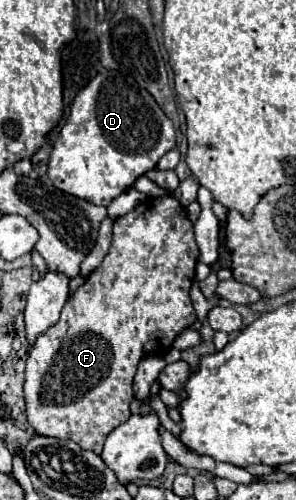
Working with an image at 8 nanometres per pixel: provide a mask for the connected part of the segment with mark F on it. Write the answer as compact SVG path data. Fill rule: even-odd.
M164 195L164 197L150 197L144 203L140 203L136 209L132 209L130 213L118 217L114 221L114 239L112 239L112 247L108 251L108 255L104 257L100 269L96 269L82 287L78 287L76 293L72 293L72 297L66 301L60 319L56 325L52 325L52 329L48 329L46 333L42 333L36 343L32 345L32 351L28 353L26 359L26 381L24 381L24 399L26 399L26 415L28 415L28 423L34 427L36 435L48 435L48 437L58 437L58 439L72 439L74 443L78 443L82 449L94 451L94 453L102 453L102 445L108 437L110 431L114 431L118 425L122 425L128 417L130 417L130 401L134 399L132 393L132 379L136 375L136 367L140 363L142 357L146 355L158 355L164 357L164 353L168 353L168 349L172 347L172 341L176 339L176 335L186 329L188 325L192 325L196 321L196 313L190 301L190 285L194 279L194 267L198 261L198 245L194 239L194 229L192 223L186 215L186 209L172 197L172 195Z

